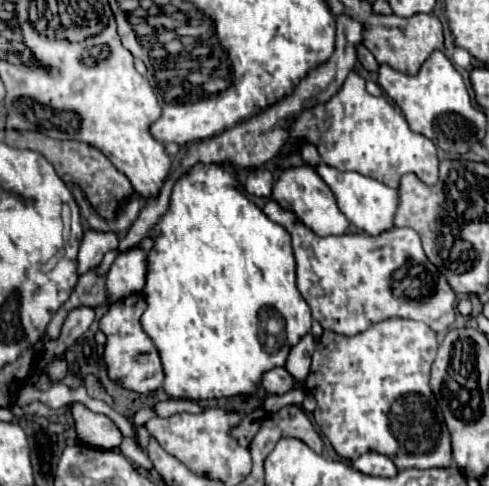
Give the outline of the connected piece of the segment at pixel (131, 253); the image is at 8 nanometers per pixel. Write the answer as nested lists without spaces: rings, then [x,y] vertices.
[[[132,248],[120,254],[108,270],[108,294],[110,300],[126,298],[128,294],[142,292],[148,272],[148,252],[142,248]]]

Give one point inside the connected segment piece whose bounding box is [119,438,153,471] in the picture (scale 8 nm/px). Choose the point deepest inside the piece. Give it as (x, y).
(130, 449)

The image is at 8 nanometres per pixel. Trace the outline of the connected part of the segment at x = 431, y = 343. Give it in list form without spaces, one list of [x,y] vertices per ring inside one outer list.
[[[390,318],[390,320],[378,322],[378,324],[370,326],[366,332],[360,332],[360,334],[356,334],[352,338],[340,336],[340,334],[330,332],[330,330],[326,330],[322,334],[322,338],[318,340],[316,352],[312,356],[312,368],[310,368],[310,374],[308,374],[308,378],[304,382],[304,386],[316,398],[316,404],[318,404],[318,408],[314,410],[314,420],[320,426],[322,434],[328,438],[328,442],[334,446],[338,456],[354,462],[358,456],[362,456],[366,452],[378,452],[378,454],[390,456],[390,460],[394,460],[394,466],[398,470],[406,470],[406,468],[448,468],[452,464],[450,432],[448,432],[448,428],[444,424],[444,416],[442,416],[442,422],[440,422],[440,408],[438,408],[438,402],[436,402],[434,392],[430,388],[430,368],[432,368],[436,352],[438,352],[436,334],[426,324],[416,322],[416,320],[404,320],[404,318]]]

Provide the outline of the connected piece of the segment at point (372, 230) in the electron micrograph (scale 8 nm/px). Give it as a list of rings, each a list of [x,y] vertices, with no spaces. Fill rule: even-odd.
[[[318,164],[316,166],[318,176],[322,176],[322,180],[330,186],[330,190],[334,192],[336,200],[338,200],[338,208],[342,210],[342,214],[362,232],[370,234],[370,236],[380,236],[382,232],[388,232],[390,228],[394,228],[394,214],[398,208],[398,190],[372,180],[368,176],[362,176],[358,172],[338,172],[336,168],[330,168],[328,164]]]

